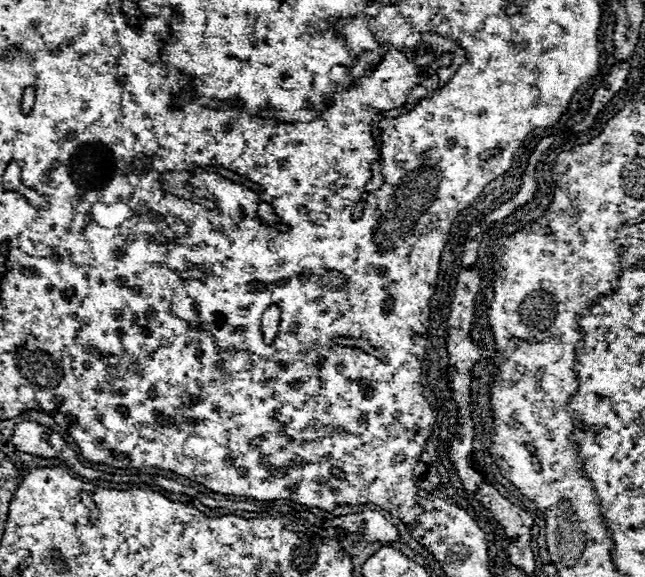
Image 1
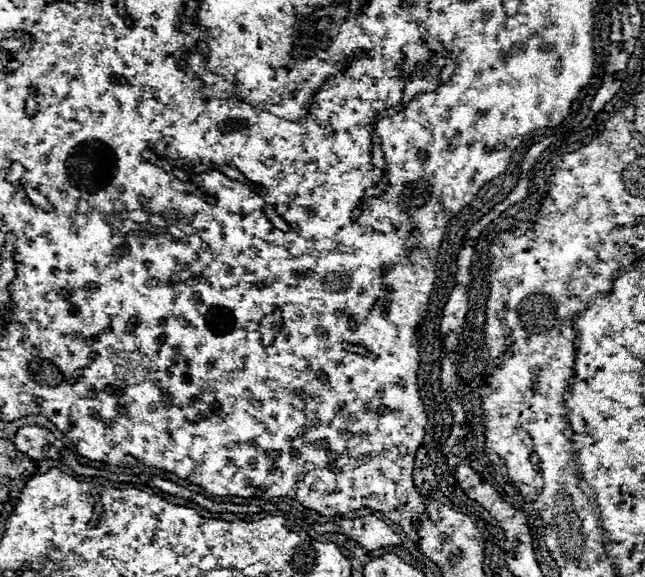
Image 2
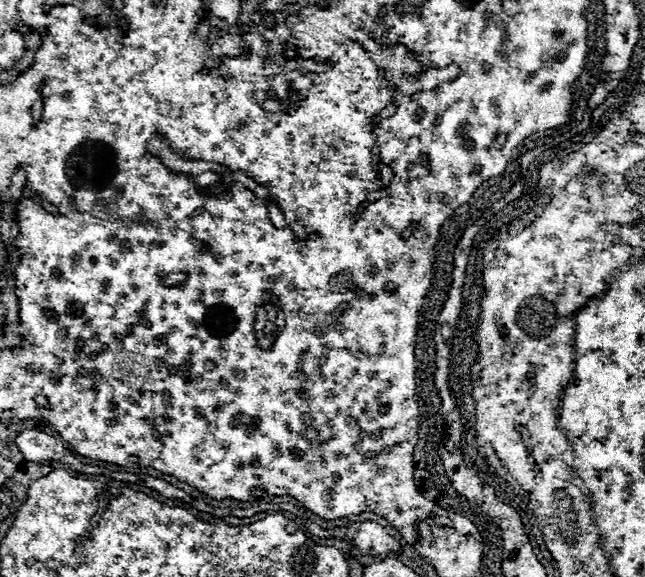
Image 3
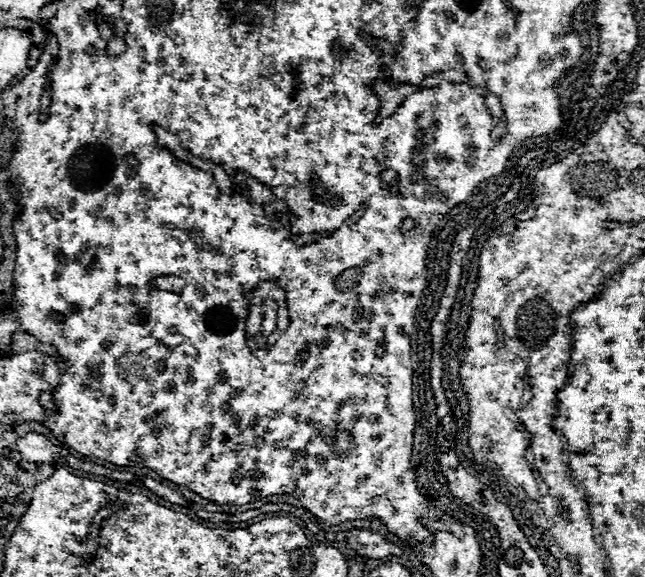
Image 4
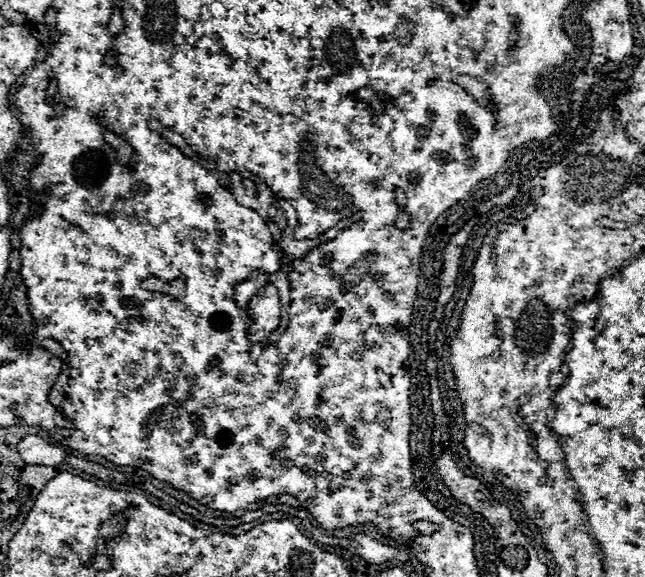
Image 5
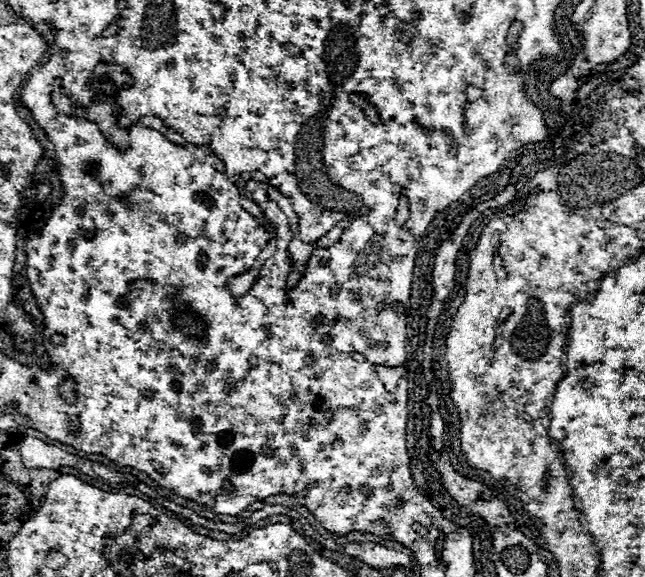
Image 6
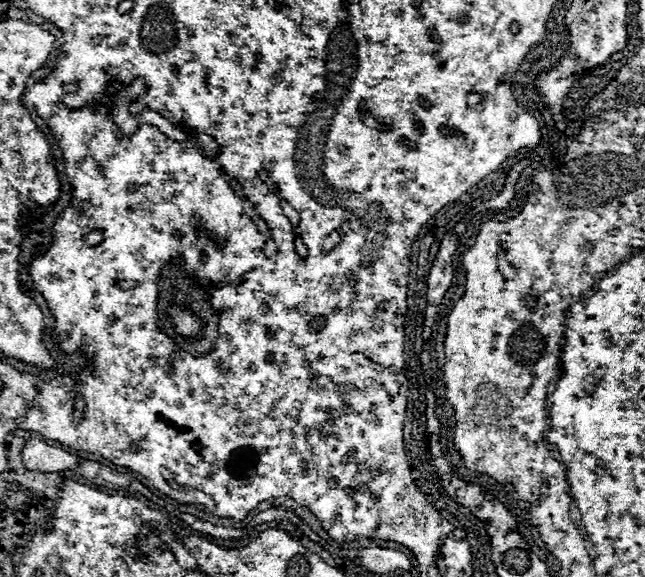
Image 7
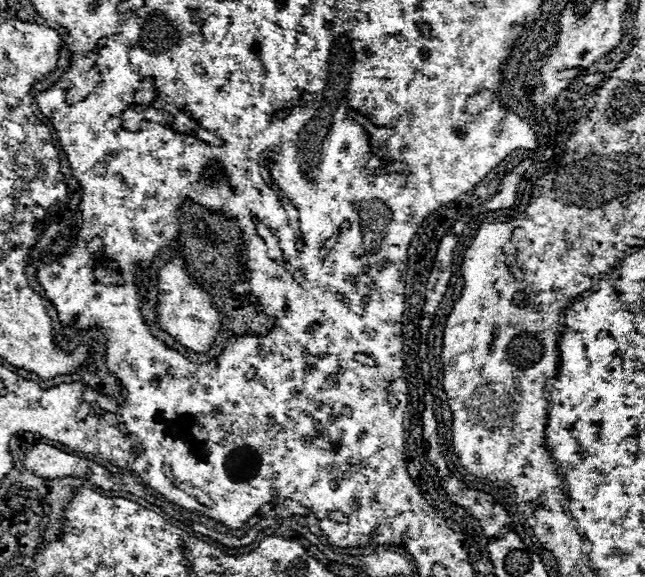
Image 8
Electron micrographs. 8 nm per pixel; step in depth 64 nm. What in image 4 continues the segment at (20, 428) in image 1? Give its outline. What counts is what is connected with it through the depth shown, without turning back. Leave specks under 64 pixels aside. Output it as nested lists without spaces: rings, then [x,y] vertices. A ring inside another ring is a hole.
[[[28,432],[18,438],[18,450],[22,454],[22,460],[36,462],[36,464],[56,464],[62,460],[60,448],[54,446],[46,436]]]

